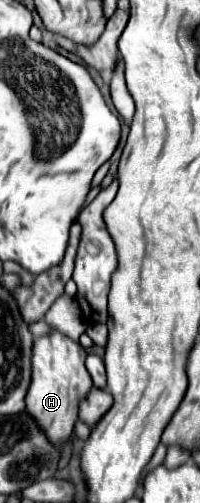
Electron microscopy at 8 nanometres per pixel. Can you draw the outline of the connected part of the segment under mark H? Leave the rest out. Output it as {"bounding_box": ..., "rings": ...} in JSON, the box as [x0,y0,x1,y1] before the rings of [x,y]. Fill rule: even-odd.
{"bounding_box":[26,328,92,448],"rings":[[[50,328],[48,334],[34,338],[32,380],[26,392],[26,410],[36,418],[40,428],[58,448],[62,448],[62,444],[70,438],[74,422],[78,420],[78,400],[92,388],[92,378],[84,360],[86,350],[56,328]]]}

